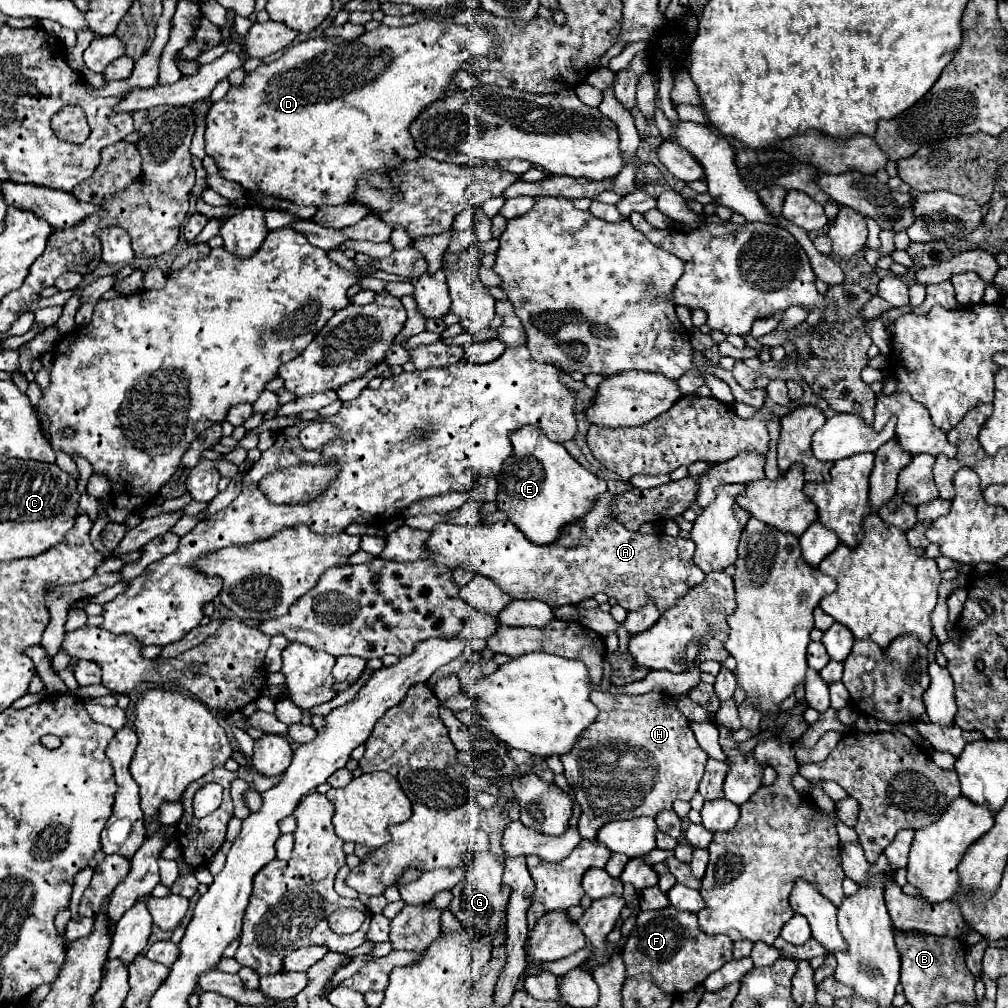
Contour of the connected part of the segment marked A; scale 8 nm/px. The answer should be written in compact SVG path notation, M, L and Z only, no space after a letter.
M610 491L598 495L592 509L584 517L564 525L560 537L550 545L532 545L510 521L496 521L492 525L480 523L476 527L440 523L428 539L428 549L434 553L430 559L436 565L452 569L468 565L474 573L496 581L498 587L514 599L538 599L552 609L576 605L596 593L606 593L626 611L638 611L652 599L664 613L668 607L674 607L684 593L706 579L700 567L694 567L694 543L682 537L628 531L622 523L612 519L614 497Z

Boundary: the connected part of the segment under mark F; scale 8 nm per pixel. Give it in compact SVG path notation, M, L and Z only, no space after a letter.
M666 907L660 911L640 911L636 925L622 949L626 977L648 973L654 983L670 997L678 997L698 987L710 973L732 959L732 941L726 935L708 937L698 929L694 913Z

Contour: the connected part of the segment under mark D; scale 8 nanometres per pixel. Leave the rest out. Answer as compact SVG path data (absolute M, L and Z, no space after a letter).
M422 19L414 25L398 27L398 29L380 25L378 29L368 31L354 41L346 41L342 37L332 37L332 39L316 37L316 39L300 41L292 49L286 49L280 59L248 73L244 79L244 87L230 87L228 95L222 101L212 105L210 113L206 115L206 153L216 159L222 177L226 177L230 181L238 181L250 193L262 191L266 195L292 199L296 205L314 205L314 207L342 205L356 193L360 177L364 177L368 173L386 173L392 167L396 167L408 159L420 157L420 151L416 151L416 143L412 143L412 137L408 135L408 127L412 125L412 119L416 119L416 115L420 115L420 111L424 111L424 107L428 107L428 103L434 103L436 99L442 99L446 95L446 91L452 87L452 77L460 69L464 69L466 53L468 53L468 57L482 59L484 55L488 55L488 51L494 51L498 45L500 45L500 37L496 35L496 31L492 31L490 27L484 27L482 23L454 25L454 23L436 23L432 19Z

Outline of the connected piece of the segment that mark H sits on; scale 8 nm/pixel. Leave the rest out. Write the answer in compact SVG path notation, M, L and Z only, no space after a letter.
M592 691L592 703L600 707L596 723L584 731L568 755L560 757L564 777L582 809L578 819L582 839L596 841L596 833L608 821L654 817L664 807L670 809L674 799L692 799L708 755L696 743L686 717L676 709L674 697L656 691L644 695Z

